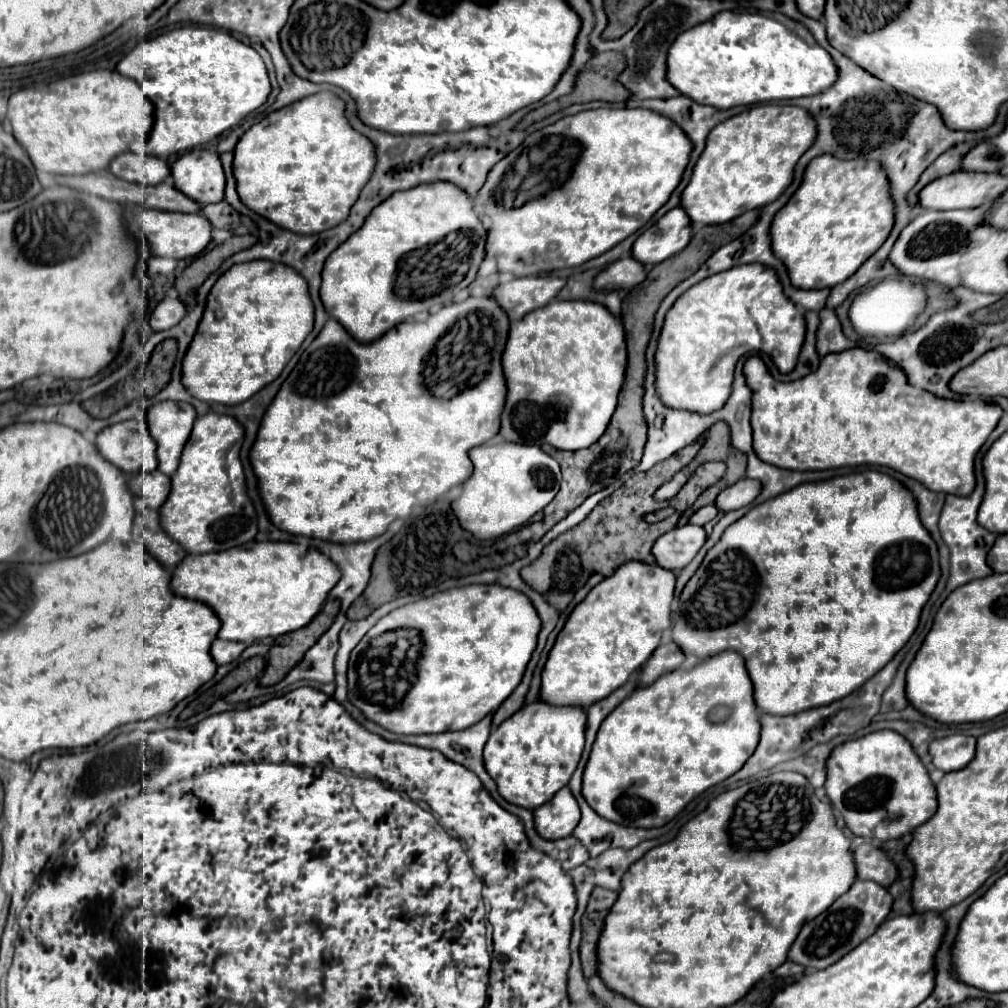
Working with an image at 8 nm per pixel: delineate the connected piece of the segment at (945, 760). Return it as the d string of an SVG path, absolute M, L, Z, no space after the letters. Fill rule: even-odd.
M951 735L945 739L935 739L929 745L931 761L941 771L963 769L975 757L975 737Z

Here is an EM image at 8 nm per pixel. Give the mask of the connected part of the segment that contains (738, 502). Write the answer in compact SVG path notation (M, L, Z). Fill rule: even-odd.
M741 479L739 483L723 489L717 499L715 499L715 507L723 513L727 511L735 511L735 509L741 509L749 503L753 503L753 499L759 495L761 487L759 483L751 481L751 479Z

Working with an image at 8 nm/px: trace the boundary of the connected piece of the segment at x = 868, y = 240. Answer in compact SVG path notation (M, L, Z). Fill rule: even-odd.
M833 155L815 157L801 187L771 225L771 249L783 259L791 285L797 289L827 289L849 279L887 239L893 227L889 181L877 161L839 161Z

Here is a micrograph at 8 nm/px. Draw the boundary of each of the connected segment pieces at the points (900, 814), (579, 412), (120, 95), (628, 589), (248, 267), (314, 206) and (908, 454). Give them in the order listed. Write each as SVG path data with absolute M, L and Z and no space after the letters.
M887 729L845 741L833 749L827 759L825 793L831 807L839 809L847 829L855 837L873 837L877 841L899 839L911 833L937 807L935 789L925 765L903 735Z
M551 301L549 305L541 307L541 309L535 309L531 313L527 313L523 319L511 323L509 327L509 337L507 337L507 343L505 343L505 351L503 351L503 375L505 375L505 381L507 381L507 397L505 397L505 409L501 411L501 429L499 429L499 435L505 439L505 441L511 441L511 443L523 443L523 445L543 445L543 443L549 443L553 445L555 449L565 449L565 451L575 451L575 449L585 449L589 447L591 443L595 443L613 411L615 411L615 403L617 403L617 393L619 393L619 387L623 383L623 367L625 367L625 339L623 339L623 327L619 327L619 319L615 319L603 305L599 303L589 303L589 301Z
M95 69L89 73L65 77L47 85L47 89L21 89L9 97L7 119L13 127L13 137L27 151L37 173L49 175L81 175L107 169L115 155L129 149L133 137L139 135L139 119L151 121L151 103L135 79L123 77L117 71Z
M625 563L615 571L613 577L603 579L589 595L573 609L565 627L559 631L549 659L541 673L539 699L559 707L589 707L595 701L611 695L615 689L625 685L629 677L649 659L651 651L659 645L665 629L671 627L671 601L675 591L675 573L661 569L659 565Z
M281 263L233 265L207 295L203 317L181 363L181 383L199 401L239 405L279 377L311 329L313 303L301 275Z
M323 91L273 111L253 125L235 147L233 177L237 181L239 199L257 215L293 233L321 233L345 221L361 193L361 187L373 173L375 151L371 141L347 123L343 111L345 103L333 93Z
M847 349L841 353L831 353L825 355L817 367L817 371L809 373L803 379L797 381L789 381L789 383L781 383L775 381L769 373L767 367L763 365L763 361L759 357L749 357L745 361L743 367L745 373L745 381L747 387L751 389L751 427L753 427L753 451L757 453L759 459L763 459L769 465L781 467L781 469L789 469L789 471L825 471L825 469L837 469L837 467L857 467L857 465L881 465L881 467L891 467L899 473L903 473L905 477L917 479L919 483L923 483L925 487L929 487L931 491L941 491L941 493L949 493L949 495L969 495L975 487L975 473L973 473L973 461L975 461L975 453L979 451L979 447L987 441L989 433L995 429L999 417L1003 415L999 405L993 403L983 403L983 401L947 401L947 399L935 399L935 395L927 395L927 391L919 389L919 387L911 387L903 375L903 371L899 371L899 367L895 367L895 363L891 363L889 359L883 359L879 353L875 351L865 351L865 349Z

